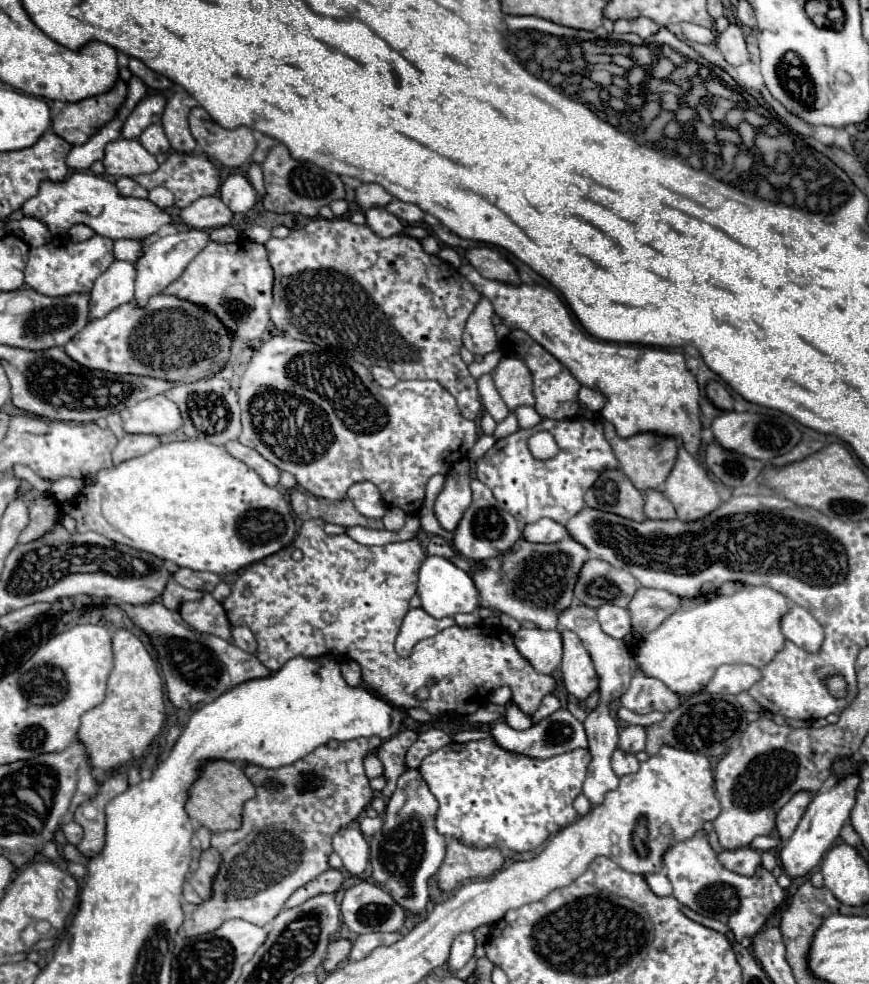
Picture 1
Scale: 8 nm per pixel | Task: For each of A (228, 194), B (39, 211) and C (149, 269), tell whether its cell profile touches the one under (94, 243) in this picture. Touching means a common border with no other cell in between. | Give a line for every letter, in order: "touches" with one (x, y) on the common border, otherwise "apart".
A: apart
B: touches (105, 236)
C: apart

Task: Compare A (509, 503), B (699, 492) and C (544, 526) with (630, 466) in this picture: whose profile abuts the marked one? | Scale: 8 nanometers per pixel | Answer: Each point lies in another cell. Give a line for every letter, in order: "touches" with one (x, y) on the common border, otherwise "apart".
A: touches (609, 444)
B: touches (672, 466)
C: apart

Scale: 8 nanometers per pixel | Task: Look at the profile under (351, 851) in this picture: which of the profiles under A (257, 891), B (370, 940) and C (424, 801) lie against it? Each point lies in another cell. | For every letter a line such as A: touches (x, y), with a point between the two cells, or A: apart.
A: touches (336, 833)
B: apart
C: touches (369, 854)

